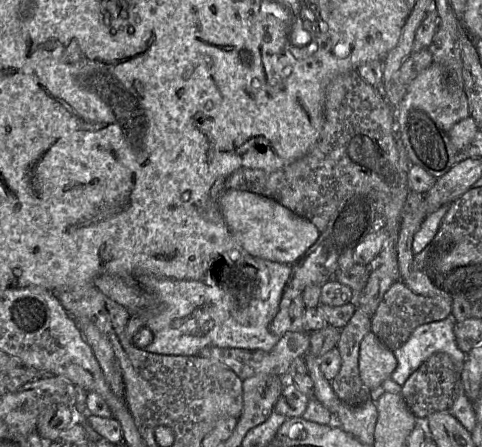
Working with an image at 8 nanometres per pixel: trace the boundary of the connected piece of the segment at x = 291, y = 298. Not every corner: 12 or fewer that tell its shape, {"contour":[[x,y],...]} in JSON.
{"contour":[[286,286],[269,327],[281,337],[306,332],[303,291]]}

